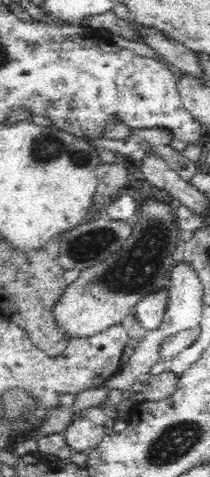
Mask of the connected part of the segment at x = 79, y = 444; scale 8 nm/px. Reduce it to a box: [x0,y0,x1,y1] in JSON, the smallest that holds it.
[63,416,113,452]

